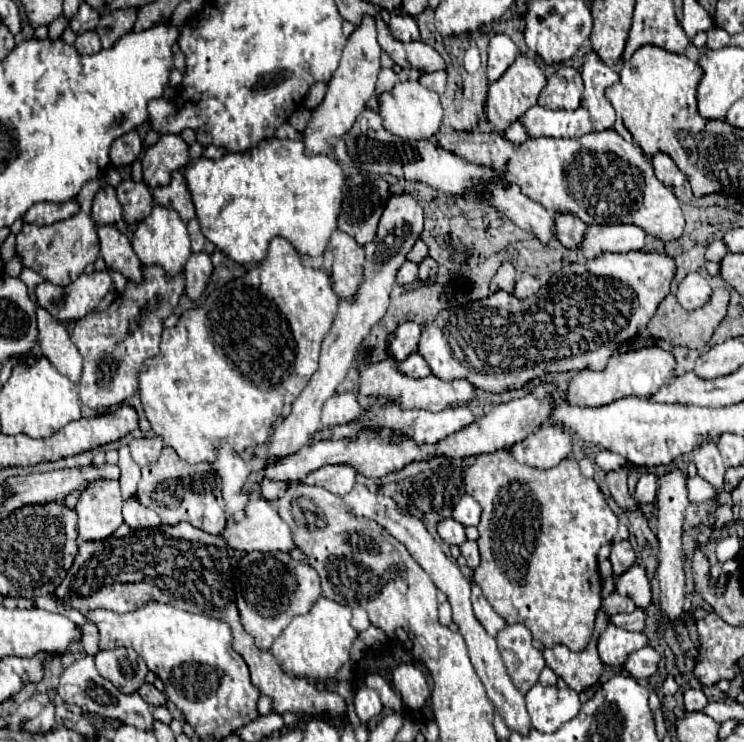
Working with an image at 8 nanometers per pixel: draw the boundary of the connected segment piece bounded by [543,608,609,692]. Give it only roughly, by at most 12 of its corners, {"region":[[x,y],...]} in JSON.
{"region":[[597,612],[589,646],[571,652],[563,644],[543,648],[545,664],[575,692],[593,686],[603,662],[599,634],[609,616]]}

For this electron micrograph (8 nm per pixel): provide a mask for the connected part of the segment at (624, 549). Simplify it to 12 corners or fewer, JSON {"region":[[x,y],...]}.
{"region":[[629,540],[611,544],[613,578],[635,564]]}

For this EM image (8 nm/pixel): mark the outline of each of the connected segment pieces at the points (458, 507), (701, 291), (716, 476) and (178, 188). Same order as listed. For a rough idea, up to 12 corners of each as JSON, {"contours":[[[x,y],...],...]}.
{"contours":[[[467,494],[453,508],[463,526],[477,526],[481,506]],[[691,272],[675,296],[685,310],[701,308],[709,298],[709,282]],[[715,442],[693,452],[697,474],[717,496],[723,492],[725,466]],[[181,170],[153,190],[155,204],[173,206],[185,224],[195,206]]]}

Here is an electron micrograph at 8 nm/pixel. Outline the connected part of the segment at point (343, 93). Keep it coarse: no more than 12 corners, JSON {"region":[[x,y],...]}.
{"region":[[373,16],[347,38],[321,106],[305,128],[307,154],[331,154],[375,92]]}

